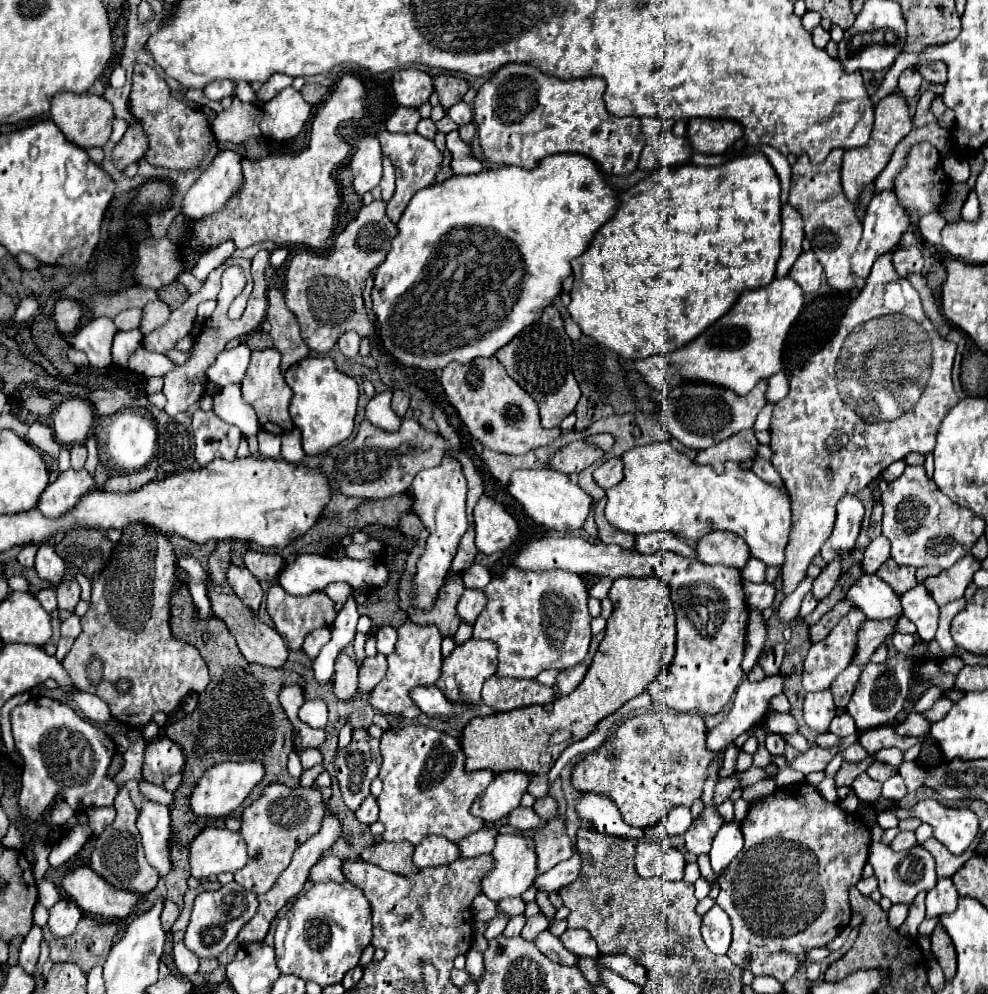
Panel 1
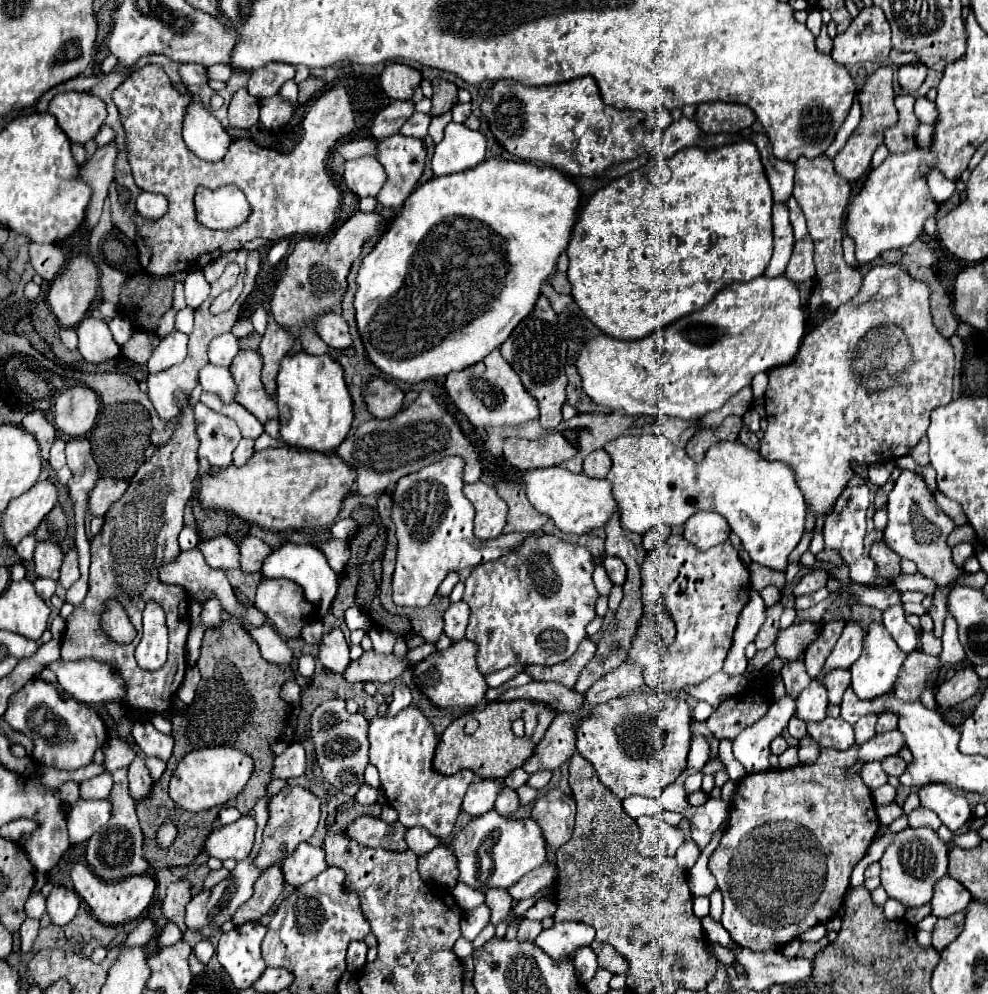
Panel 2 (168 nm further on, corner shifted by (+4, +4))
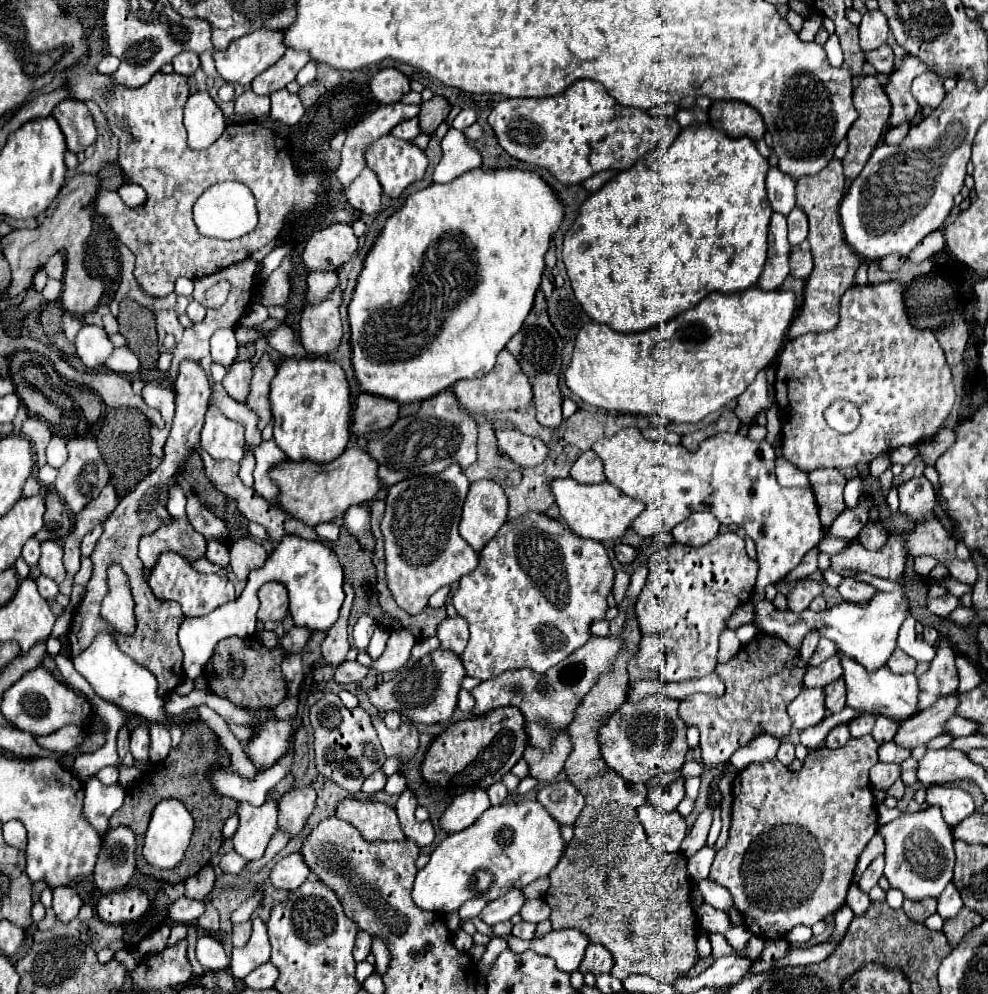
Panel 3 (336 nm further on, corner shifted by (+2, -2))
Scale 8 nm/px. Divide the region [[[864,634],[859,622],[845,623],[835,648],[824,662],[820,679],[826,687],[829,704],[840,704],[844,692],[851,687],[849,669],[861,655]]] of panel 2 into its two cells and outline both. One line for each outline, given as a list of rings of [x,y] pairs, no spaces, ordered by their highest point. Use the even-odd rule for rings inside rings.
[[[857,621],[845,623],[842,635],[838,639],[836,646],[824,662],[821,677],[836,669],[850,669],[854,661],[858,659],[862,652],[862,642],[865,632]]]
[[[836,669],[821,677],[821,682],[826,687],[829,704],[841,703],[844,692],[851,687],[851,672],[849,669]]]

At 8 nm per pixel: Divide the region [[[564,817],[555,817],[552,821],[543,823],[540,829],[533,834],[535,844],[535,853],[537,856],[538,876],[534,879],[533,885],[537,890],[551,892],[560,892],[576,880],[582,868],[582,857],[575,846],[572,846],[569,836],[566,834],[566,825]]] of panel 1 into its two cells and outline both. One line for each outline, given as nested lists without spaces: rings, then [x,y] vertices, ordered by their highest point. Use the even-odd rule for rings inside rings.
[[[555,817],[552,821],[543,823],[533,834],[539,874],[548,872],[574,854],[575,846],[572,846],[566,834],[565,823],[564,817]]]
[[[574,851],[569,860],[560,862],[544,874],[538,874],[533,885],[537,890],[546,891],[547,893],[560,892],[563,887],[572,884],[576,880],[581,868],[582,857],[580,857],[578,851]]]

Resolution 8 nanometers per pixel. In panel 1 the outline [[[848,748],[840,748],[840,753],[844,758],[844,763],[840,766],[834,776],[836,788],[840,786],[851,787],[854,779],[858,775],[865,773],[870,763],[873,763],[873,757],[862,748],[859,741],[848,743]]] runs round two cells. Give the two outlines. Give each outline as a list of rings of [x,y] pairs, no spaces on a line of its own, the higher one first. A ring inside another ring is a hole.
[[[855,741],[853,743],[848,743],[848,748],[840,748],[840,753],[844,758],[844,761],[858,763],[867,759],[867,757],[871,757],[862,745],[860,745],[859,741]]]
[[[872,756],[858,763],[844,761],[840,766],[840,770],[838,770],[834,776],[836,788],[840,788],[840,786],[851,787],[854,779],[856,779],[858,775],[865,773],[870,763],[873,763]]]

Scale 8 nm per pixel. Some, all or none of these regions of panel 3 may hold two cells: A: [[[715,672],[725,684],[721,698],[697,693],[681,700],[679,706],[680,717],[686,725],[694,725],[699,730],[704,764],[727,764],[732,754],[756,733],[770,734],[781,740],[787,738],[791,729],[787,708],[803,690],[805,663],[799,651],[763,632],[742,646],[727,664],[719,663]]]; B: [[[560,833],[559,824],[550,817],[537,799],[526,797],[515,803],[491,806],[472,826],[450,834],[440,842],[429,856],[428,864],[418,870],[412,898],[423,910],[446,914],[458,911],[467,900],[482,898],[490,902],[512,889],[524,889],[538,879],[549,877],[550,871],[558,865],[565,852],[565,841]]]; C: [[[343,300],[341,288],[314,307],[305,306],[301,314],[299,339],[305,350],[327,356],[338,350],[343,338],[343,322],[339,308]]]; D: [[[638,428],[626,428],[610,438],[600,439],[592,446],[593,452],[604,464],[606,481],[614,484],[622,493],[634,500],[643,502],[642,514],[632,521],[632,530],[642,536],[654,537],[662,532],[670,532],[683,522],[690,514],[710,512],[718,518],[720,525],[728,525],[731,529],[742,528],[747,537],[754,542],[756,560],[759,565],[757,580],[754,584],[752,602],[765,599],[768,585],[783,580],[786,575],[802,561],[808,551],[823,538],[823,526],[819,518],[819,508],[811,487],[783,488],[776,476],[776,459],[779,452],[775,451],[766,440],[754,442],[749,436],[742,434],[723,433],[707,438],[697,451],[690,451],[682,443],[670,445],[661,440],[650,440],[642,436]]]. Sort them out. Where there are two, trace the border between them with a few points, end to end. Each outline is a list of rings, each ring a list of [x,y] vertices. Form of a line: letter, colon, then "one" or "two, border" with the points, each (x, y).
A: one
B: one
C: one
D: one

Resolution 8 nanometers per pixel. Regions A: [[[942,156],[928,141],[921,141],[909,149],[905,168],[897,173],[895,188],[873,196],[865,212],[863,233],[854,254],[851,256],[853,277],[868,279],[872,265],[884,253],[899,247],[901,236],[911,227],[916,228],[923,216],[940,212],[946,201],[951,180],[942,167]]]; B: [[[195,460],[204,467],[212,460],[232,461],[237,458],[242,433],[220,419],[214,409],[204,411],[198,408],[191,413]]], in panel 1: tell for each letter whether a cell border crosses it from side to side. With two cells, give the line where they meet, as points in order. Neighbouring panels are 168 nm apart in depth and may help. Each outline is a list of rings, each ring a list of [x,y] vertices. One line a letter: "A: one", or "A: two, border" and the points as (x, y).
A: two, border (893, 189), (898, 203), (907, 213), (911, 226)
B: one

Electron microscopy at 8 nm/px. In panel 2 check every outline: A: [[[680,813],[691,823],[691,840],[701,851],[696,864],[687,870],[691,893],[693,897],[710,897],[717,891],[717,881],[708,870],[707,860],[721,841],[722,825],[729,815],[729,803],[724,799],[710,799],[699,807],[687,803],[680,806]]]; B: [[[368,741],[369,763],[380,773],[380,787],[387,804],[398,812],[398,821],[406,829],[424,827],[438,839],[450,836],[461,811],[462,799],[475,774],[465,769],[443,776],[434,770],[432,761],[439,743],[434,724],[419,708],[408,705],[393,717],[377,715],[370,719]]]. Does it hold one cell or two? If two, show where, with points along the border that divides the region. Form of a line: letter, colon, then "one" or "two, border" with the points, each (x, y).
A: two, border (721, 827), (719, 826), (712, 833), (710, 842), (702, 851)
B: one

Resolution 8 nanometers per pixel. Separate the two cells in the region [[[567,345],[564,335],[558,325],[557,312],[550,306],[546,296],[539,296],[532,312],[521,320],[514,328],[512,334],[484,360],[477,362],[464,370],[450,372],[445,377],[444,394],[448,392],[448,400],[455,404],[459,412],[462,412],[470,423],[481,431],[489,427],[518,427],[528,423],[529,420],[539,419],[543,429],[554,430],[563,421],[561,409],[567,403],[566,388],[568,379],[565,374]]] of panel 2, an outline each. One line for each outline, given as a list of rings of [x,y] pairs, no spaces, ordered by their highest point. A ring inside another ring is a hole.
[[[546,296],[538,297],[532,312],[514,328],[512,334],[500,345],[499,352],[518,374],[524,388],[536,398],[542,428],[554,430],[563,421],[561,409],[567,403],[567,345],[558,325],[557,312],[550,306]]]
[[[496,349],[484,360],[464,370],[450,372],[444,380],[444,394],[448,392],[448,400],[455,404],[470,423],[481,431],[489,427],[518,427],[529,420],[539,419],[538,402],[522,385],[522,381],[512,366],[503,360],[499,349]]]

